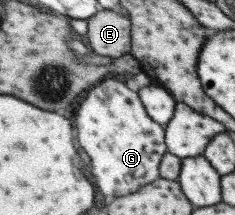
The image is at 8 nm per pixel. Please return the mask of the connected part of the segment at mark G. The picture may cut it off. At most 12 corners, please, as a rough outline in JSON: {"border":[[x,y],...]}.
{"border":[[118,78],[89,89],[77,144],[101,194],[160,178],[164,127]]}

